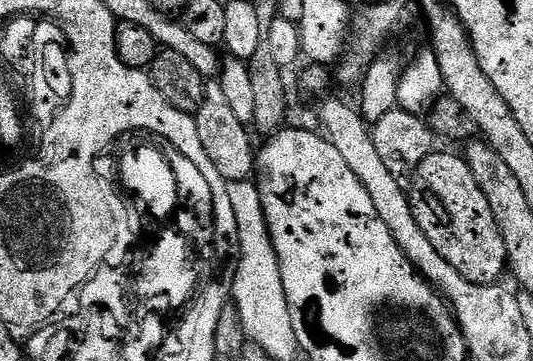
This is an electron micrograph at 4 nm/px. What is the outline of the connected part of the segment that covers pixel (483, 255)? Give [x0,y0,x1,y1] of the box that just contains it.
[410,150,508,284]

